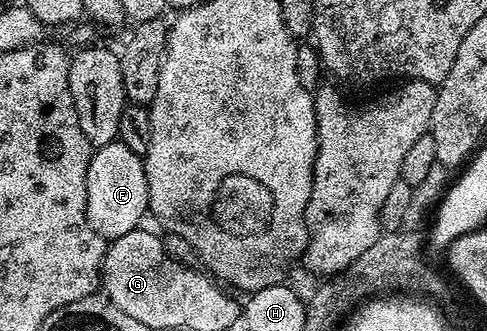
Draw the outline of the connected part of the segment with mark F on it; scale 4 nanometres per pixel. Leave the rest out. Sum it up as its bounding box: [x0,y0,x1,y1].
[86,139,149,243]

